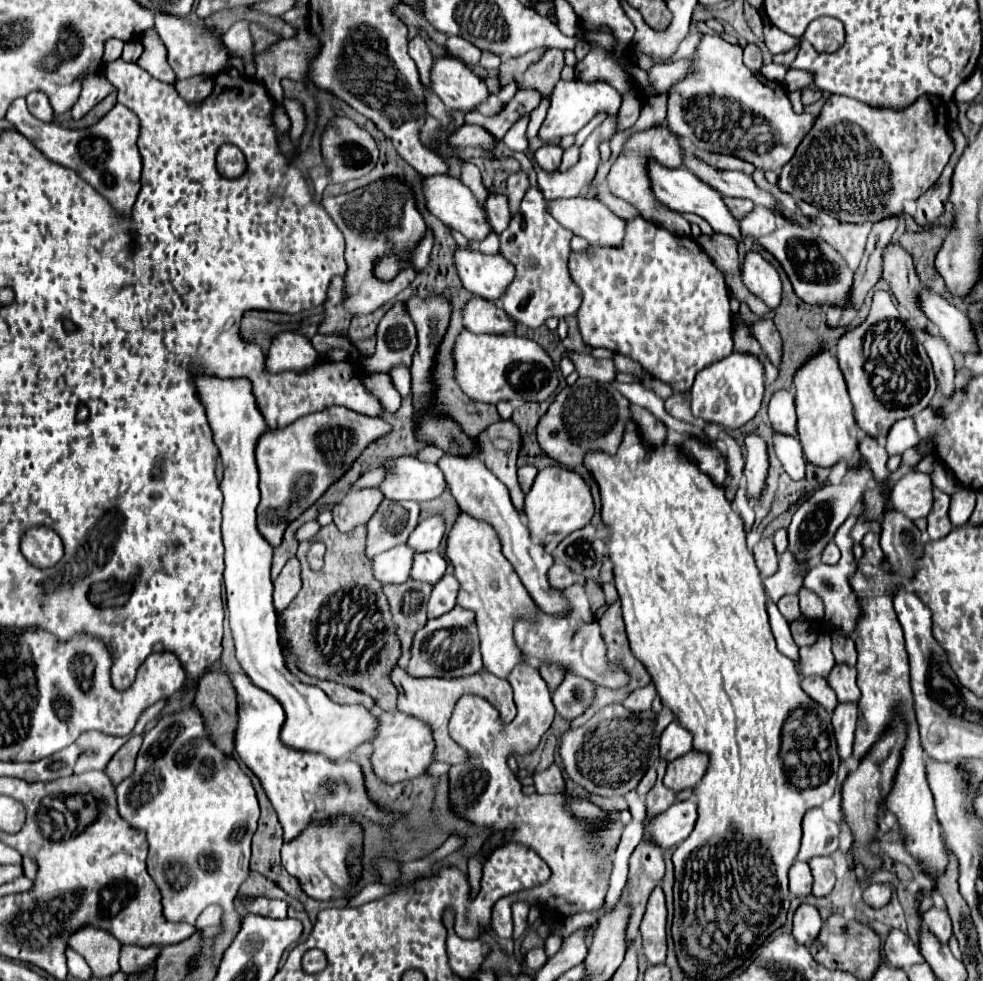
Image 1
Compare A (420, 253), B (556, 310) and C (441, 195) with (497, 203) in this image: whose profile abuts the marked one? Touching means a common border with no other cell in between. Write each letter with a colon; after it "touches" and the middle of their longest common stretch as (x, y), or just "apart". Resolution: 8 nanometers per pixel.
A: apart
B: touches (506, 226)
C: touches (486, 220)

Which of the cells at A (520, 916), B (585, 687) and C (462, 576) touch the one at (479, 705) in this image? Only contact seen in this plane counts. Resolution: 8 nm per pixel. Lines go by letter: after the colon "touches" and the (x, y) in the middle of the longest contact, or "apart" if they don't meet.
A: touches (512, 916)
B: touches (552, 702)
C: touches (514, 667)

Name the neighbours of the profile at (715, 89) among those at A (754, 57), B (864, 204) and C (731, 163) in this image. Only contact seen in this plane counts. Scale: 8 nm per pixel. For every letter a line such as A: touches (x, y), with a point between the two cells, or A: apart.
A: touches (744, 62)
B: touches (797, 147)
C: touches (727, 154)

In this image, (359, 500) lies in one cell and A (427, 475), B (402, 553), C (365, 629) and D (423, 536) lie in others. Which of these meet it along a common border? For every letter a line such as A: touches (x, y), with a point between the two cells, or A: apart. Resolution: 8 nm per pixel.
A: touches (380, 492)
B: apart
C: touches (347, 531)
D: apart

